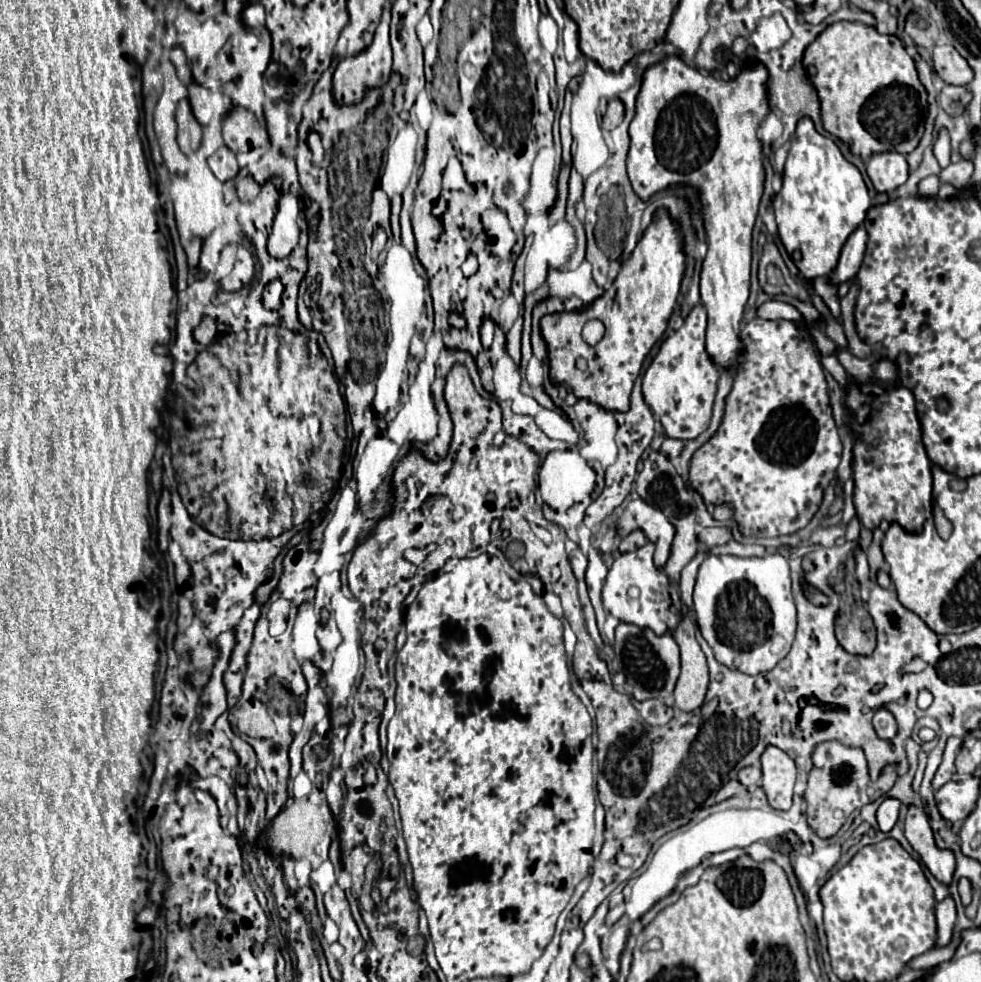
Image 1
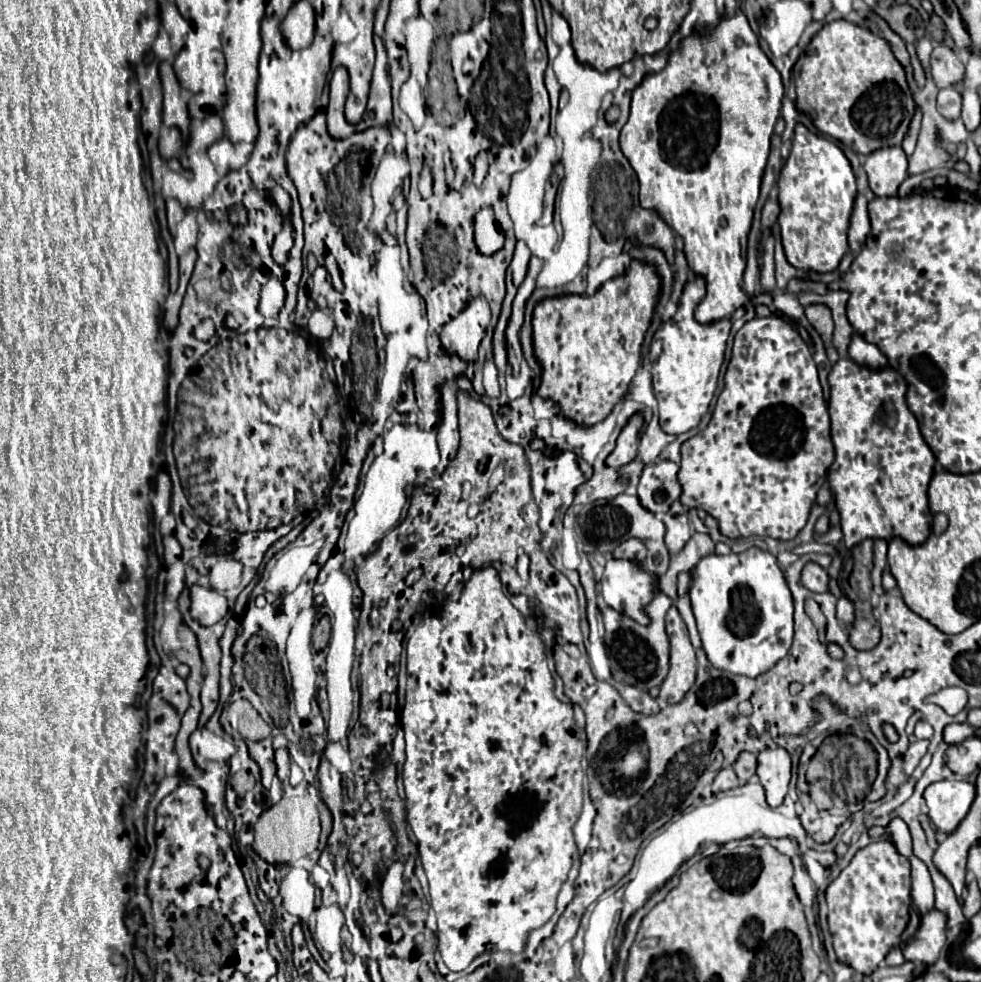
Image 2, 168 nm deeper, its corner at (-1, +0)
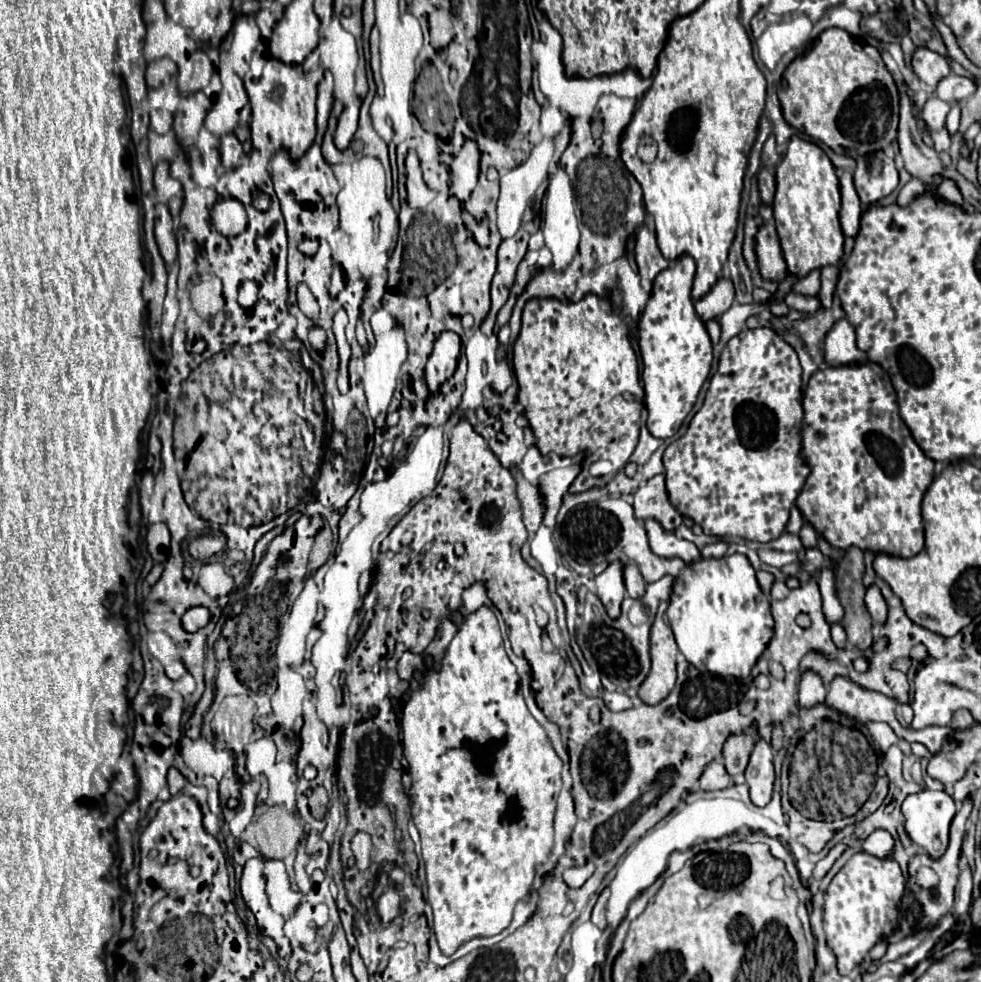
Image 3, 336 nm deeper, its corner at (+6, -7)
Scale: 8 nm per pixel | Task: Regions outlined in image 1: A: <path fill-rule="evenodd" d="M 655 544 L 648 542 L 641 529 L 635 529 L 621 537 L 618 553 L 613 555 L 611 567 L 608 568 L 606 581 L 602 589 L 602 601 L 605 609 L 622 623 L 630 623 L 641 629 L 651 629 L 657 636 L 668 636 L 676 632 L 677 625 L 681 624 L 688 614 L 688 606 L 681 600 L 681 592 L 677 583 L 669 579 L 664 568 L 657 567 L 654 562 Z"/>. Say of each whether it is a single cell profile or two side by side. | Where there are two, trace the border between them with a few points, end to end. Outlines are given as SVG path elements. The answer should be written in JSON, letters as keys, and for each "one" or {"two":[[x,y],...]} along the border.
{"A":{"two":[[648,542],[632,550],[618,553]]}}

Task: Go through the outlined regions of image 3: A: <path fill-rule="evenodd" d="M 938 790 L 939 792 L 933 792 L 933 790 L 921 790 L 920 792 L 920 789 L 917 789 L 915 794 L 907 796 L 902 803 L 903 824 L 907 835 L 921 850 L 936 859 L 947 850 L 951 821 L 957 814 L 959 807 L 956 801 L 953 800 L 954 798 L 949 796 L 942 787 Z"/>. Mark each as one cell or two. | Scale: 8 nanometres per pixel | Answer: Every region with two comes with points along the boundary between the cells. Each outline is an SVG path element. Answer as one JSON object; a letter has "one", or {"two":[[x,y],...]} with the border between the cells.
{"A":"one"}

